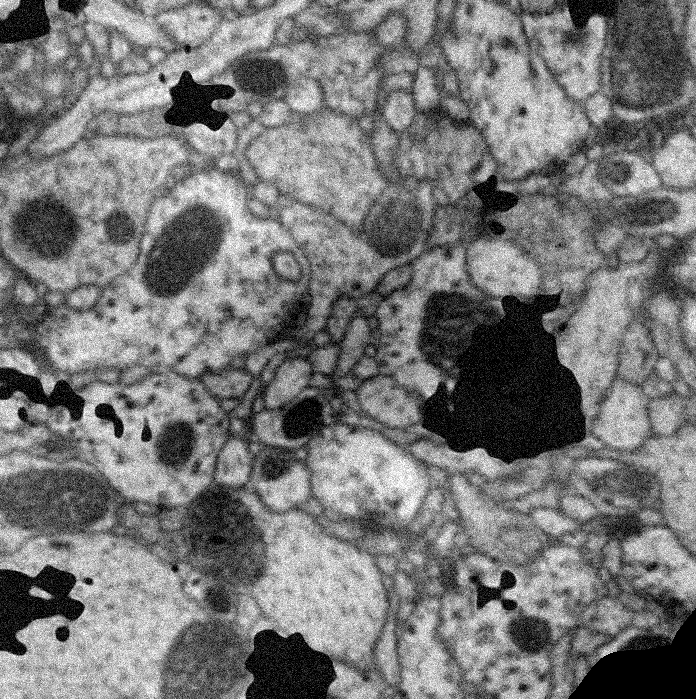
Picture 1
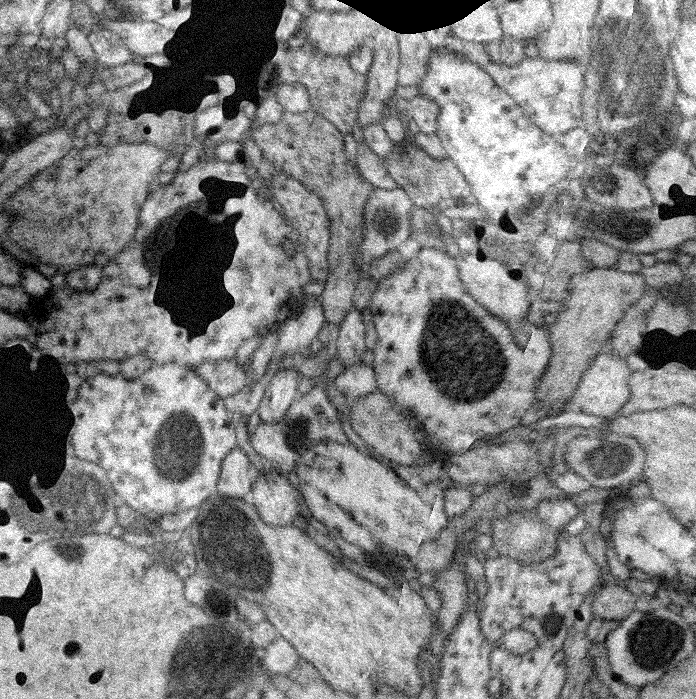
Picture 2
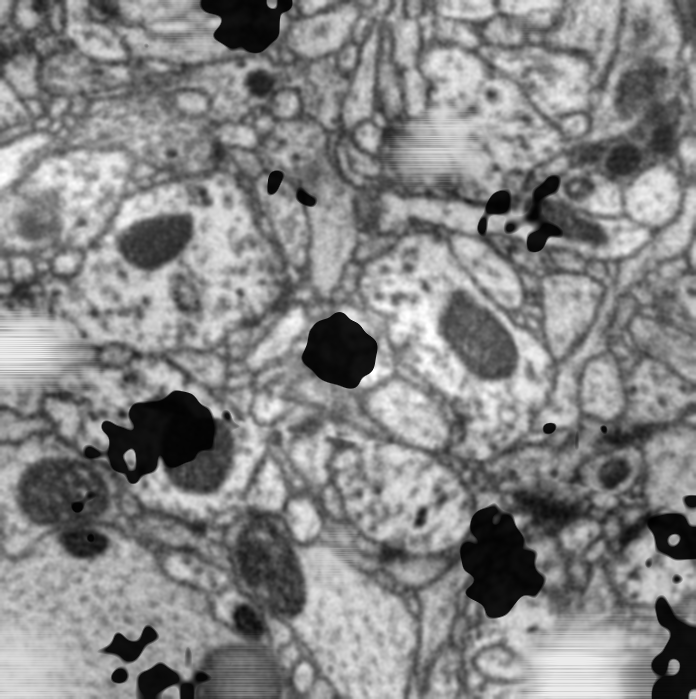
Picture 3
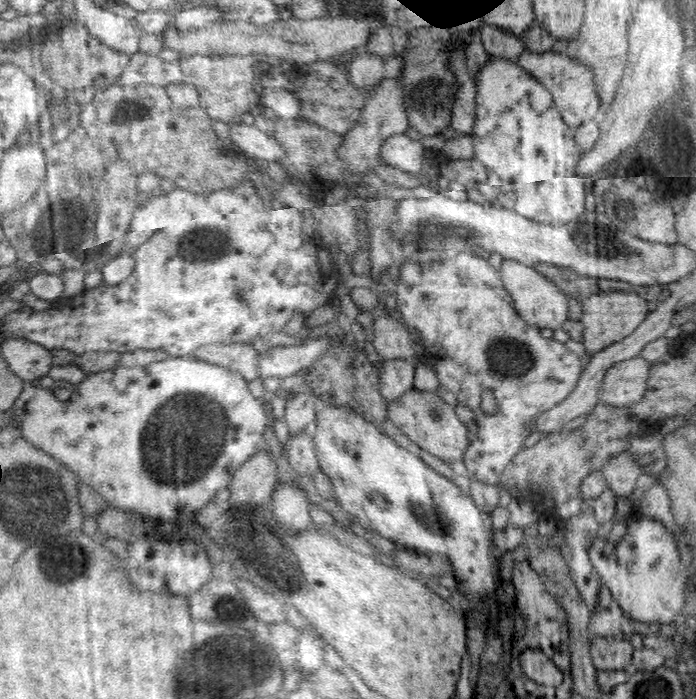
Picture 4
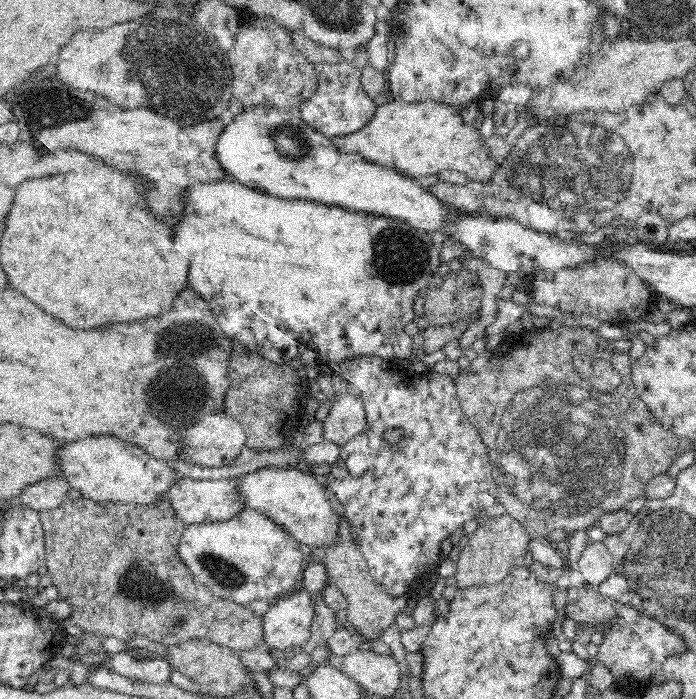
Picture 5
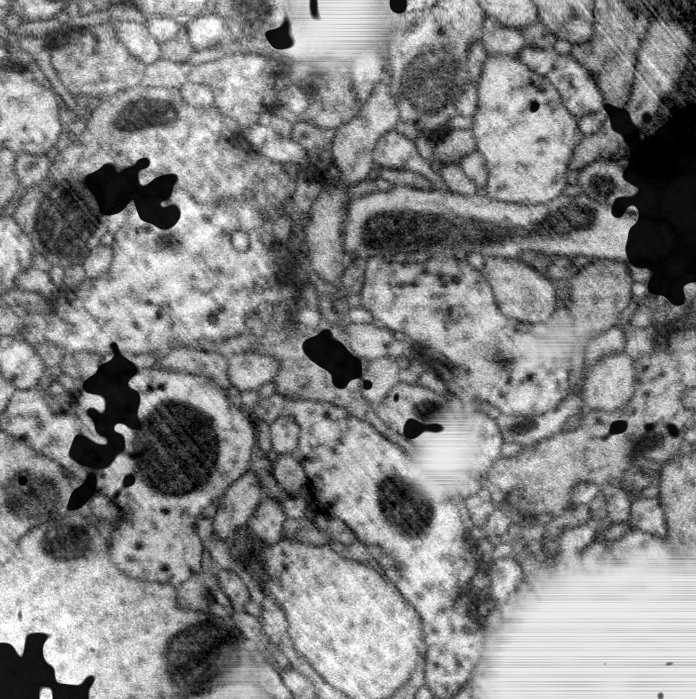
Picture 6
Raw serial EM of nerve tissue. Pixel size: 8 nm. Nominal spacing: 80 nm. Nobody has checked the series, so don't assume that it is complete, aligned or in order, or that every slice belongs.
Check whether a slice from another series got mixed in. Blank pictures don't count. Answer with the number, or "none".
5

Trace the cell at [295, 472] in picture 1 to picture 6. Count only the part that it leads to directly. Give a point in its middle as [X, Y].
[267, 524]

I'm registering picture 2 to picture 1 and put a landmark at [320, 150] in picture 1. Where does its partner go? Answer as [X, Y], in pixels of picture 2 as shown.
[312, 146]

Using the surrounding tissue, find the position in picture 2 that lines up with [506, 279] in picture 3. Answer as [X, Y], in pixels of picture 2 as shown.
[516, 302]

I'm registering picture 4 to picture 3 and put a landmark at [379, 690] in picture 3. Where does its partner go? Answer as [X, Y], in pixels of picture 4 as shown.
[418, 677]

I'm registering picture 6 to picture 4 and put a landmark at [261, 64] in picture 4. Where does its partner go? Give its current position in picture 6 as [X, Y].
[281, 63]

